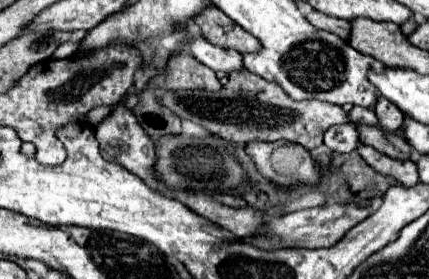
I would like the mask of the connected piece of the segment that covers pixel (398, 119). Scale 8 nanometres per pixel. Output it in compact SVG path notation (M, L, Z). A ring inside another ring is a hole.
M378 97L378 103L376 103L374 111L376 111L376 117L380 121L380 127L384 131L396 133L402 127L402 123L404 123L404 113L394 103L386 101L384 97Z

